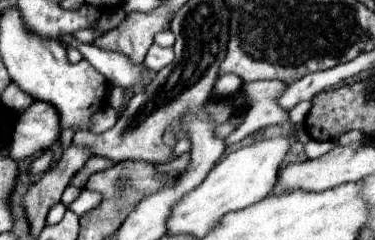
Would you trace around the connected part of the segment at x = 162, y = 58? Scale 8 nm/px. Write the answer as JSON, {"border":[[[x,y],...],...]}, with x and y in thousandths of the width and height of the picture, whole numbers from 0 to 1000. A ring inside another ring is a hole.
{"border":[[[408,183],[387,233],[387,275],[403,283],[408,300],[424,300],[429,283],[451,275],[461,258],[461,208],[456,200],[429,200],[419,183]]]}

